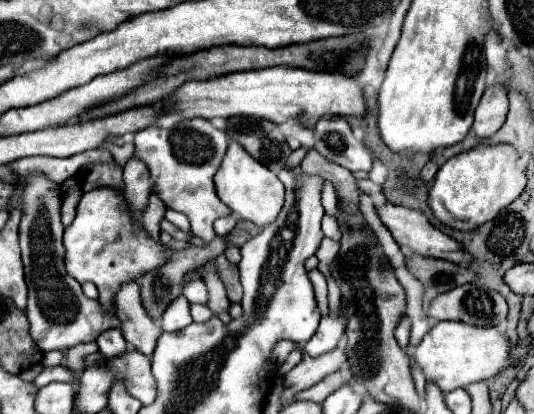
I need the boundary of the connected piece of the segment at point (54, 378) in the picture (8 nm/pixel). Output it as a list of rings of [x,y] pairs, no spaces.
[[[55,366],[55,368],[43,368],[43,372],[33,380],[37,388],[47,386],[49,382],[73,382],[71,370],[65,366]]]

